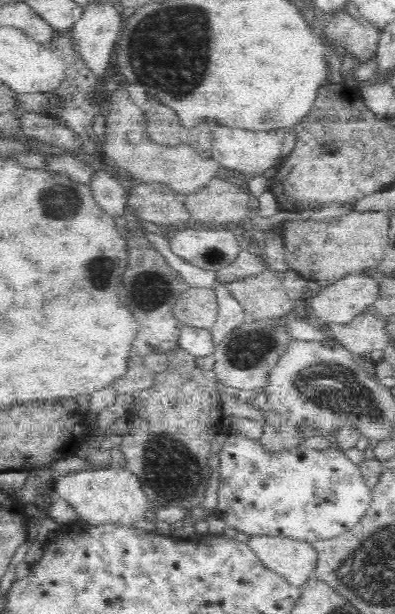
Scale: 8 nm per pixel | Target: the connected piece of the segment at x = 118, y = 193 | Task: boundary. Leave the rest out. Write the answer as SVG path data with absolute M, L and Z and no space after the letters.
M106 170L96 171L93 174L89 188L93 197L104 211L112 215L124 216L126 211L126 190L120 185L116 176L107 173Z

